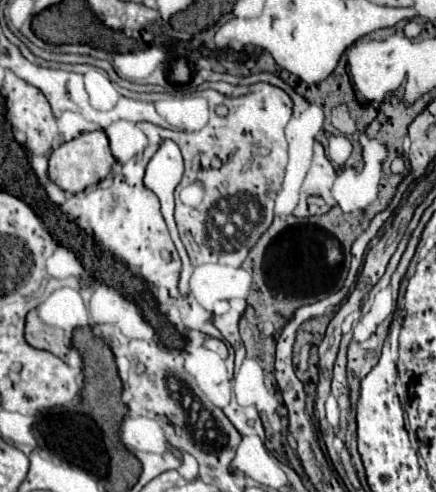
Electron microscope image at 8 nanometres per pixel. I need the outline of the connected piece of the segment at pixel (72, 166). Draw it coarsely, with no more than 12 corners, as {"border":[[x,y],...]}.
{"border":[[106,132],[58,146],[48,172],[64,192],[108,178],[116,158]]}

